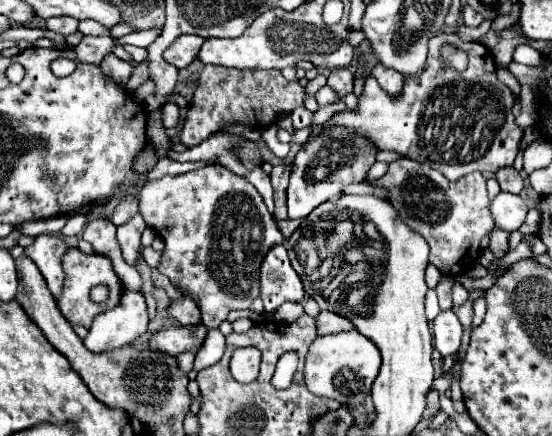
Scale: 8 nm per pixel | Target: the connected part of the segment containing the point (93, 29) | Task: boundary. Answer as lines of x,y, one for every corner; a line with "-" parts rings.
80,21
80,33
82,35
104,35
104,37
110,37
110,31
106,27
100,27
96,21

